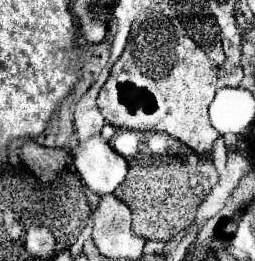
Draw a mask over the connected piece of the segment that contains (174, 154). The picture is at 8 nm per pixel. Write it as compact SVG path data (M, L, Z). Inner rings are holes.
M123 129L123 131L119 131L119 133L115 133L115 137L113 137L111 141L109 141L109 145L111 145L111 147L113 147L115 151L119 151L121 155L123 155L123 151L125 151L125 161L127 161L127 165L129 165L129 173L127 173L127 177L125 177L125 181L121 183L121 187L117 187L117 189L115 189L115 193L113 193L113 195L115 195L117 199L121 199L121 201L123 201L123 203L125 203L125 205L127 205L127 207L131 209L131 213L133 213L133 233L135 233L135 235L139 235L139 237L143 237L143 239L155 239L155 241L169 241L169 239L171 239L171 237L175 237L177 233L181 233L181 231L185 231L185 229L187 229L187 227L189 227L189 225L193 223L193 219L195 219L195 213L197 213L197 207L199 207L199 205L203 203L203 199L205 199L205 197L209 195L209 191L213 189L213 185L217 183L217 171L215 171L215 165L213 165L213 161L211 161L209 157L205 157L205 155L199 155L199 153L195 153L195 151L193 151L193 149L189 149L189 147L187 147L185 143L181 143L179 139L175 139L175 137L171 137L171 135L167 135L167 133L145 133L145 131L129 131L129 129ZM127 137L129 137L129 139L133 137L133 139L135 139L135 145L127 145L127 151L125 151L125 149L117 149L117 147L123 147L123 139L127 139Z

